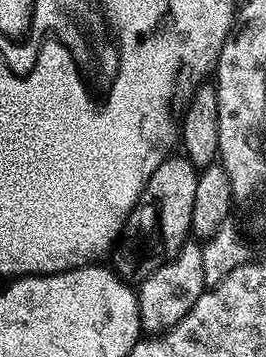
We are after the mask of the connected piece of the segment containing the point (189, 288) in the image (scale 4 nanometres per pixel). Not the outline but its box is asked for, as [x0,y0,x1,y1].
[136,240,208,335]

